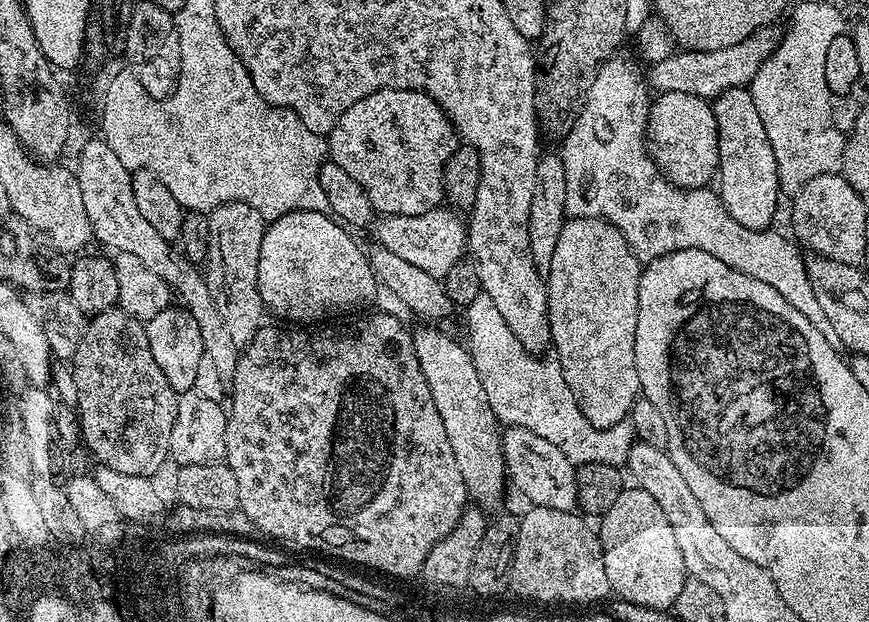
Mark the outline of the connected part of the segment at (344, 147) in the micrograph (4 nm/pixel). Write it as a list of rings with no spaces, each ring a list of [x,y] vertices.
[[[401,88],[378,90],[358,102],[354,102],[354,106],[350,106],[350,110],[346,110],[346,114],[342,114],[342,118],[338,118],[338,122],[332,127],[332,131],[328,133],[326,139],[330,159],[338,166],[342,166],[342,170],[346,170],[346,174],[350,174],[350,178],[354,178],[354,182],[358,182],[358,186],[362,186],[362,190],[366,192],[366,198],[370,198],[373,209],[377,213],[385,216],[413,216],[414,214],[433,212],[435,208],[441,207],[442,201],[445,199],[444,171],[448,165],[448,160],[456,153],[458,137],[456,129],[449,122],[442,106],[438,106],[438,102],[434,102],[434,98],[430,98],[426,93],[418,90],[402,90]]]

